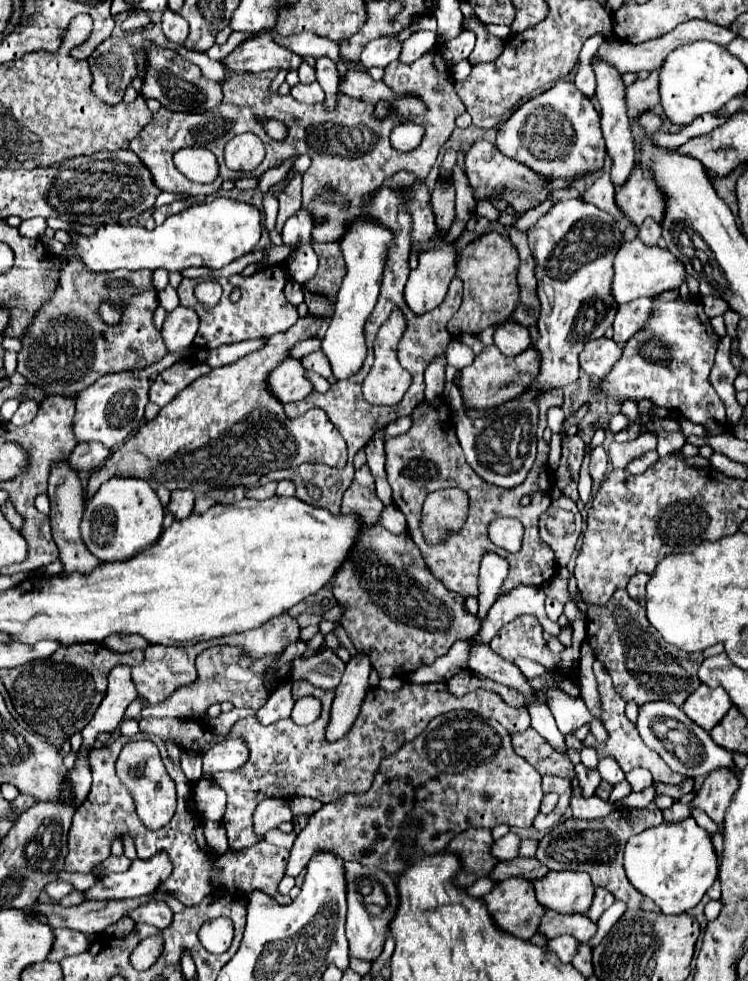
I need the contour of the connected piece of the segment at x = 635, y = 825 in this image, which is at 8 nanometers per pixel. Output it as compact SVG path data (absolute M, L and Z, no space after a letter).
M649 803L645 809L615 809L611 815L597 821L579 821L575 817L565 819L553 827L541 841L535 857L547 865L551 871L585 871L591 875L597 887L609 889L617 899L621 899L631 909L641 909L645 897L629 883L623 869L623 849L631 835L637 835L649 827L663 823L661 809Z

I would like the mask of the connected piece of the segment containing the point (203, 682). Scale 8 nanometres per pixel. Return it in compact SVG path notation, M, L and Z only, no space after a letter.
M215 645L205 649L197 657L197 671L199 679L193 685L179 687L165 703L150 705L146 703L141 717L177 717L177 719L201 719L207 713L207 707L213 703L231 701L235 707L251 707L259 709L269 699L265 687L263 687L263 671L275 661L277 657L263 657L263 659L251 659L243 655L239 647L229 645Z

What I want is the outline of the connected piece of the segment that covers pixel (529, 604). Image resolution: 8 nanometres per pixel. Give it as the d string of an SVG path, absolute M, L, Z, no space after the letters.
M529 585L513 587L511 591L497 597L493 607L487 611L487 617L483 619L481 631L475 635L475 639L481 639L481 643L489 643L503 625L511 623L513 619L517 619L519 615L525 615L525 613L535 615L549 635L559 635L561 627L557 623L549 621L549 617L545 613L545 599L547 599L547 595L545 595L543 587L529 587Z

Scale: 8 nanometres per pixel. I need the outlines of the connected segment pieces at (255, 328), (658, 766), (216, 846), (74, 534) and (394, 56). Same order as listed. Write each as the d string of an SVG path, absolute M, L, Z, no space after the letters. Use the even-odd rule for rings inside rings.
M269 265L269 267L263 267L263 269L265 271L259 271L251 277L245 277L241 273L231 275L231 277L223 277L223 297L221 297L219 305L211 311L205 311L193 295L193 289L199 283L199 279L183 279L181 281L181 285L177 287L181 305L193 307L197 311L199 319L201 319L199 333L197 333L197 339L195 339L197 347L211 349L211 347L219 347L219 345L225 345L225 343L239 343L239 341L245 341L245 339L269 337L273 333L289 329L299 319L295 305L291 305L283 295L283 287L287 283L287 269L283 269L281 265ZM231 287L241 287L243 295L237 303L229 301Z
M595 661L593 667L595 667L595 677L597 677L599 693L601 693L601 703L603 703L603 719L601 719L601 721L603 721L605 729L609 731L609 739L607 739L605 743L599 743L599 741L595 741L593 735L587 735L587 739L585 739L583 745L587 745L587 747L595 747L597 753L599 753L599 757L601 757L601 755L611 755L611 757L615 757L625 773L629 773L629 771L635 769L635 767L645 767L645 769L651 771L651 775L653 775L655 781L671 783L671 785L681 783L685 777L679 775L679 773L675 773L675 771L669 771L669 765L667 765L657 753L653 753L653 749L649 749L649 747L645 747L645 743L641 743L641 739L639 739L641 735L637 735L637 727L635 727L635 723L631 723L631 721L627 719L627 715L625 715L625 701L617 695L617 691L613 691L613 685L611 685L611 679L609 679L609 673L605 671L603 663Z
M203 821L203 830L207 846L215 855L223 855L229 849L226 829L222 823Z
M67 461L55 465L51 471L49 499L51 499L49 517L51 517L51 527L53 527L53 539L59 547L59 561L63 563L63 575L71 575L71 573L89 575L89 571L93 571L97 565L101 565L101 561L93 553L89 553L89 549L85 547L85 543L81 539L79 523L81 523L81 515L83 515L83 487L77 477L77 471L73 471L67 465Z
M397 33L383 35L383 37L371 41L363 49L359 61L365 65L365 69L369 69L369 67L387 67L389 63L399 59L401 45L403 45L403 41L397 39Z

